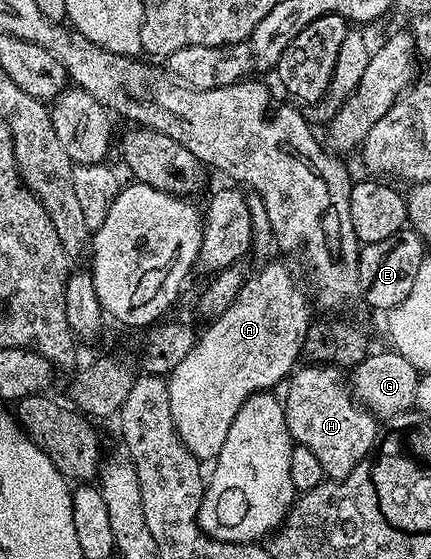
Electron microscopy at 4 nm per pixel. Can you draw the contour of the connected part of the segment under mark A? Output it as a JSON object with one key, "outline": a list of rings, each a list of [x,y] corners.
{"outline":[[[279,258],[263,265],[253,276],[251,273],[232,305],[222,315],[215,317],[205,332],[199,333],[190,354],[186,354],[186,358],[178,362],[172,375],[167,377],[170,418],[174,420],[178,438],[197,460],[215,461],[222,450],[222,442],[226,442],[226,434],[230,430],[230,422],[234,422],[234,414],[242,410],[242,402],[246,402],[246,398],[250,398],[253,392],[275,389],[275,384],[279,380],[280,383],[287,381],[290,373],[297,367],[296,359],[301,359],[304,342],[310,335],[308,323],[312,320],[312,312],[308,309],[310,296],[305,285],[301,284],[296,281],[291,266],[283,264]]]}

